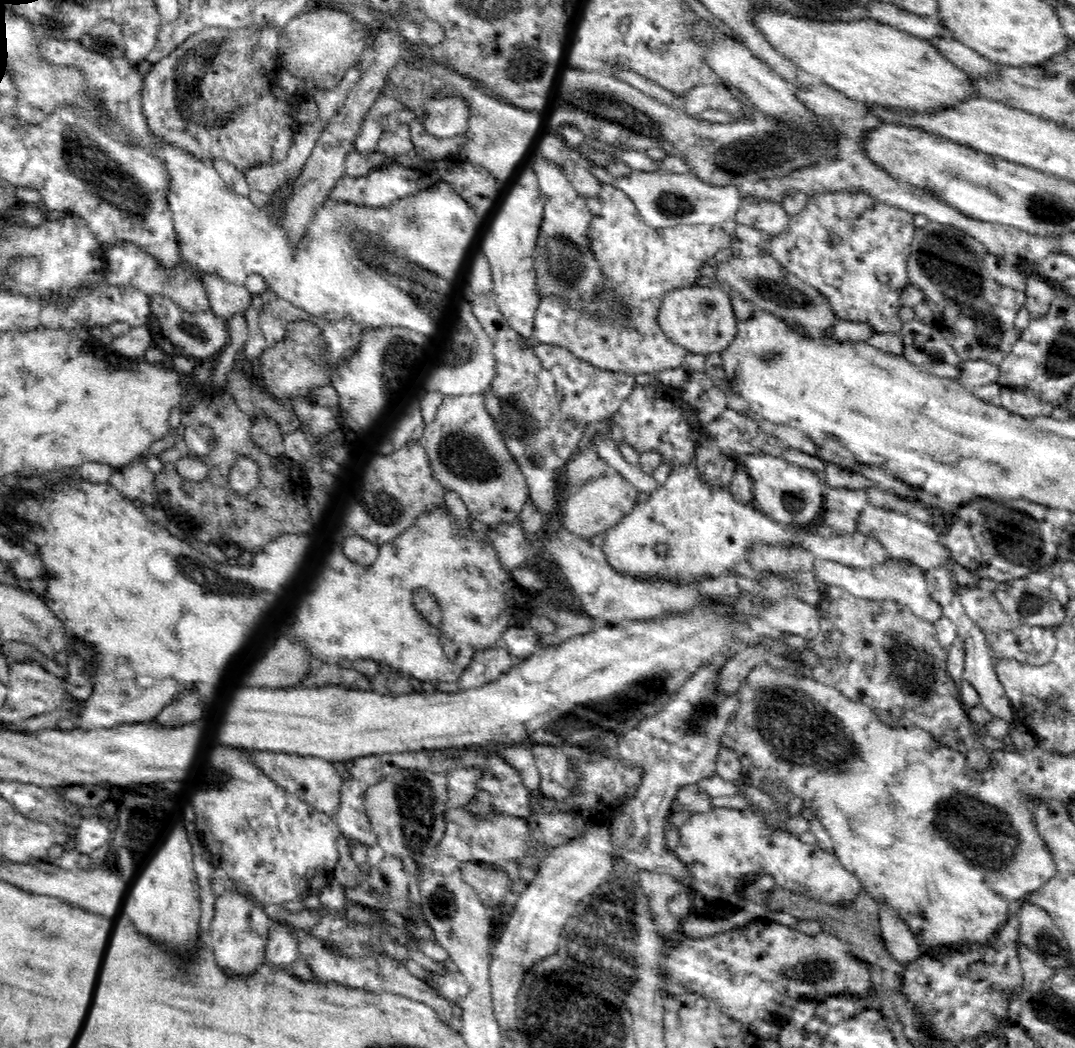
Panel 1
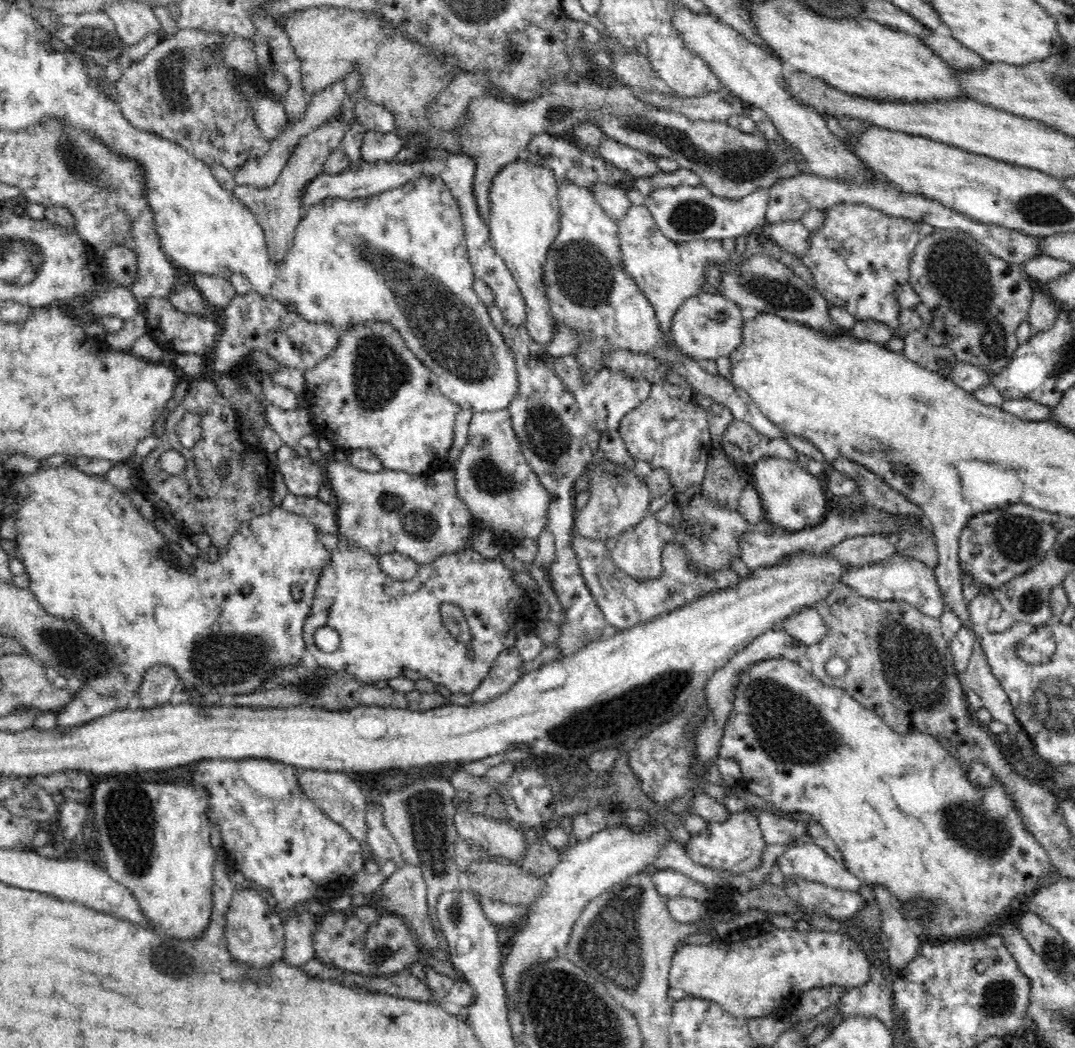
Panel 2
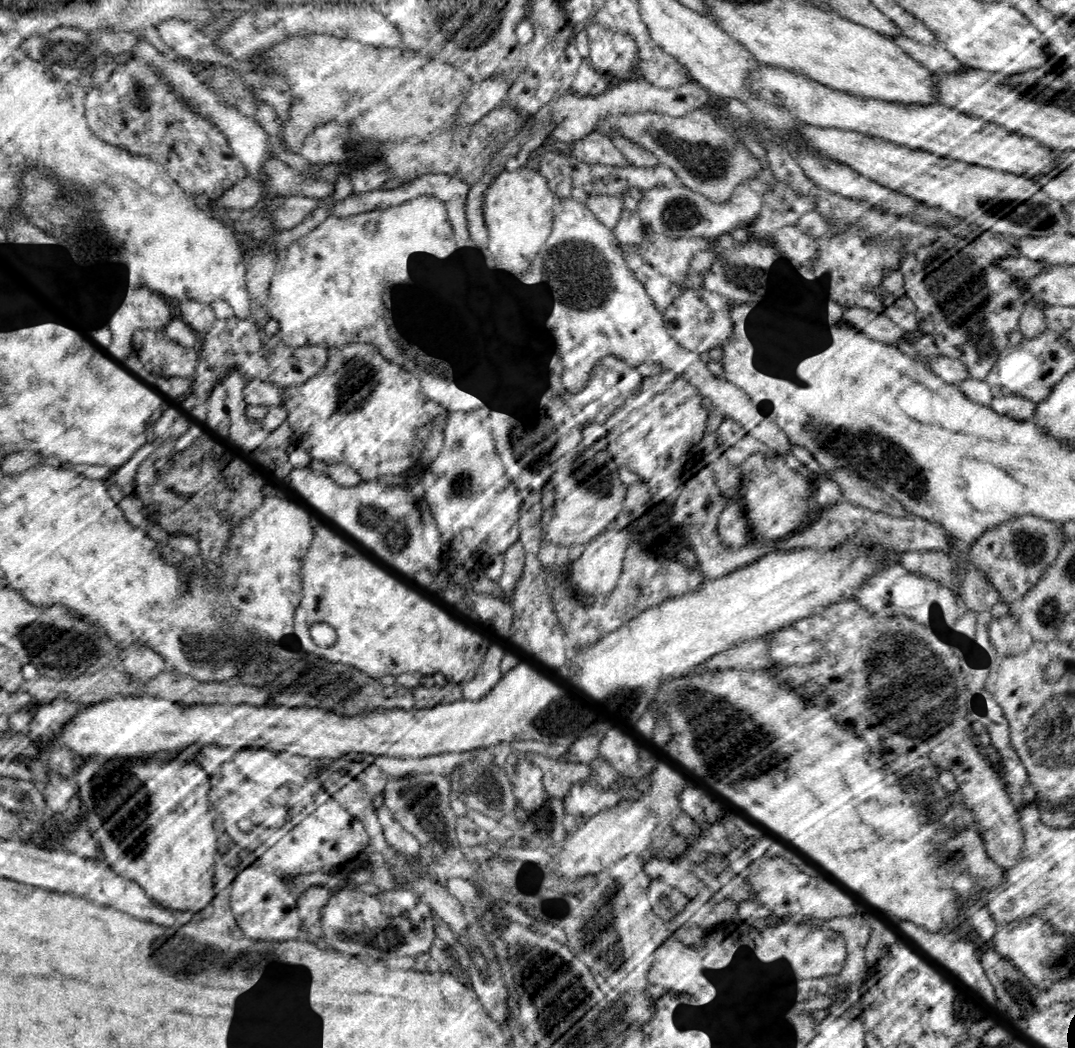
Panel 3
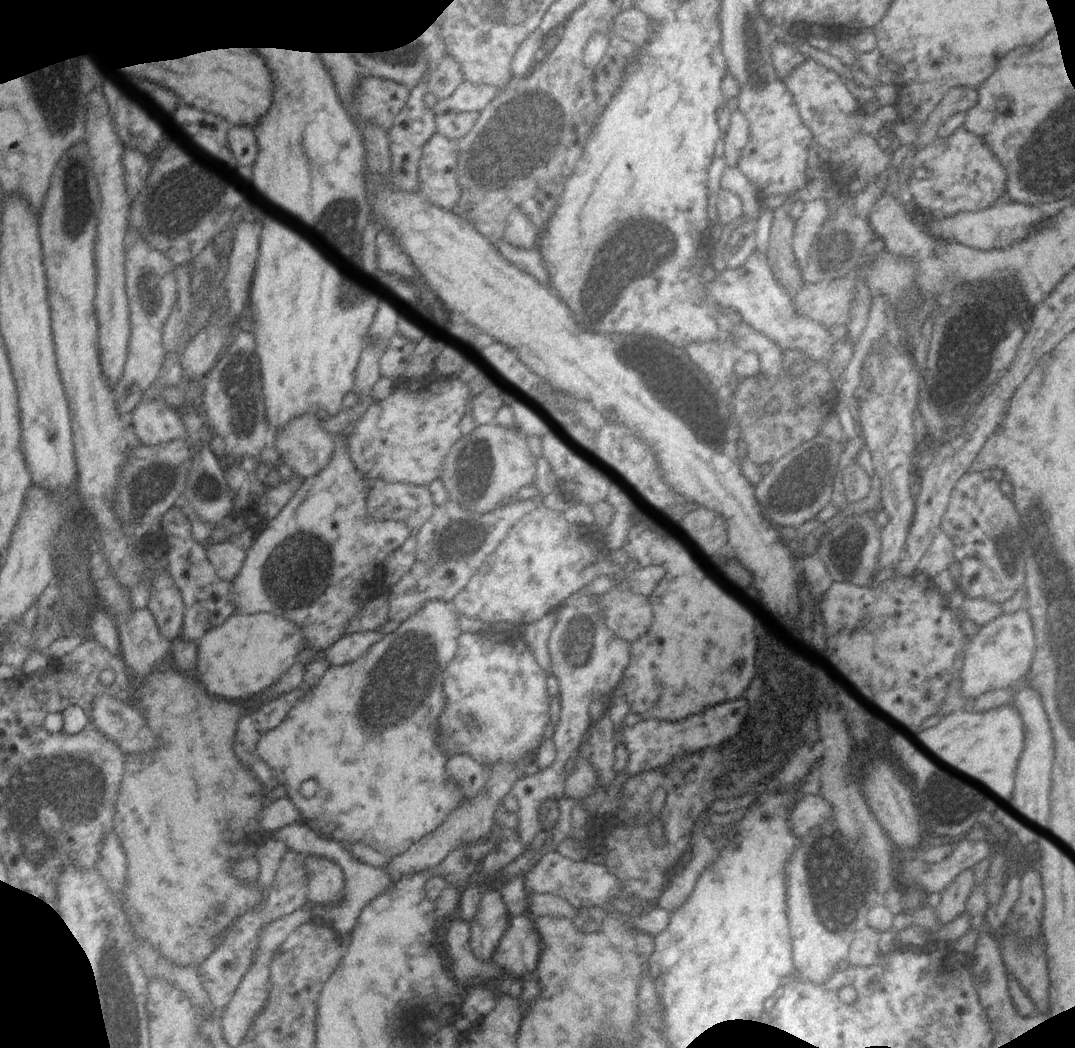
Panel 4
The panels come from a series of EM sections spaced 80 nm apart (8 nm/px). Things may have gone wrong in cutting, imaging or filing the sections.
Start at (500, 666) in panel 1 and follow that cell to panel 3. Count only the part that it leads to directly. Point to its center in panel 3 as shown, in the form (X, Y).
(489, 673)

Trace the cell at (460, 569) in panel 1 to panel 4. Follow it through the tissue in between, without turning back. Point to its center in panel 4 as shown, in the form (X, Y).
(698, 650)

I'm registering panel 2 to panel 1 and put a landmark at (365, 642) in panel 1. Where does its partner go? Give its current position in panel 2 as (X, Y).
(398, 659)

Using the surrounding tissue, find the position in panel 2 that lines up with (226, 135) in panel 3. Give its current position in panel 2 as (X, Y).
(242, 114)

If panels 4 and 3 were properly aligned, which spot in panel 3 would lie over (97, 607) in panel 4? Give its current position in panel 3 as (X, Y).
(606, 80)

